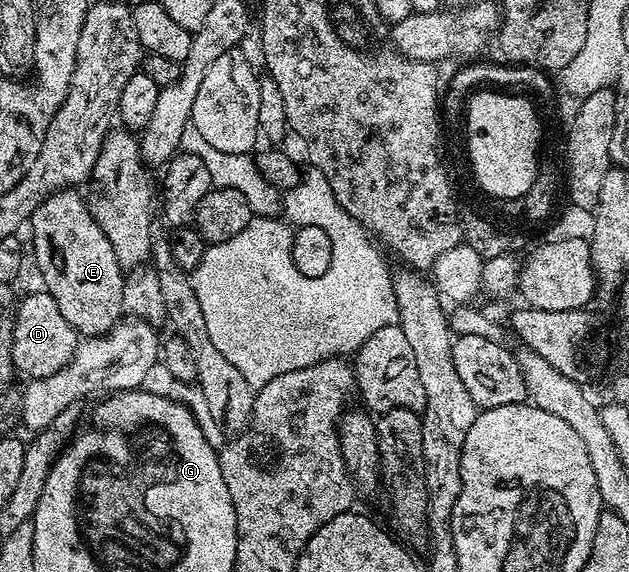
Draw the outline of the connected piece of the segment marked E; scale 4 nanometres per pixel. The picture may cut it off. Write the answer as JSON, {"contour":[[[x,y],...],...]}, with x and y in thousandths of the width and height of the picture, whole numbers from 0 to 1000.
{"contour":[[[107,330],[83,337],[51,372],[46,404],[54,423],[54,460],[67,479],[65,500],[95,533],[108,568],[130,589],[178,577],[197,551],[194,514],[200,481],[178,435],[178,421],[153,393],[132,336]]]}

